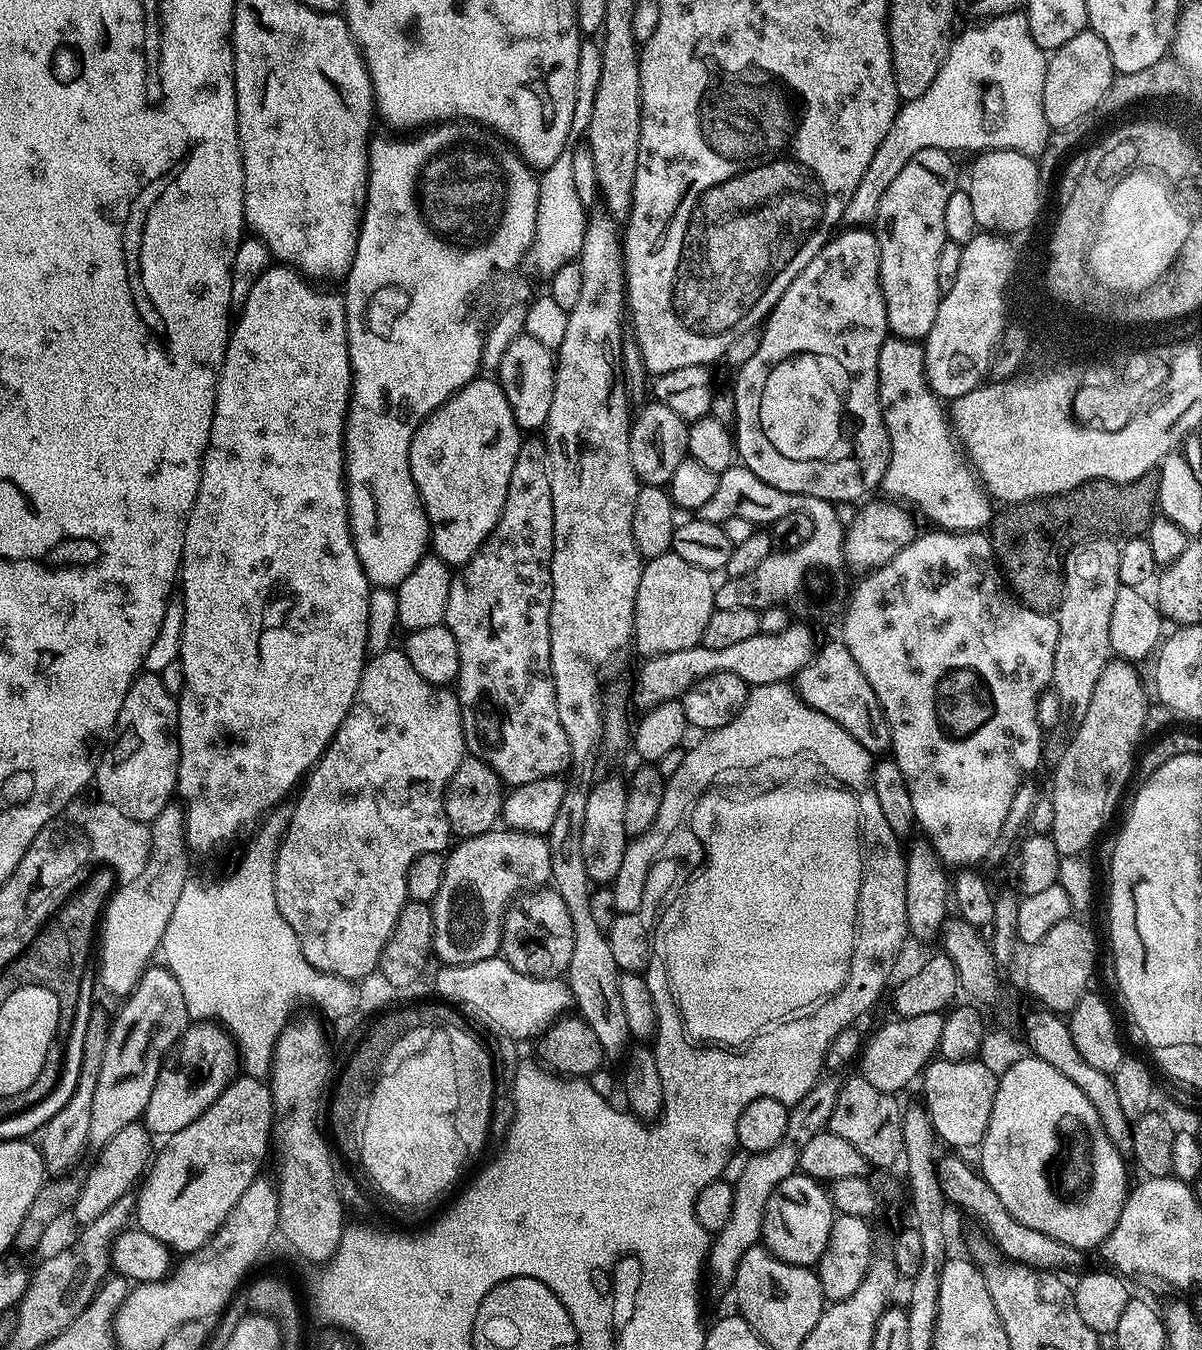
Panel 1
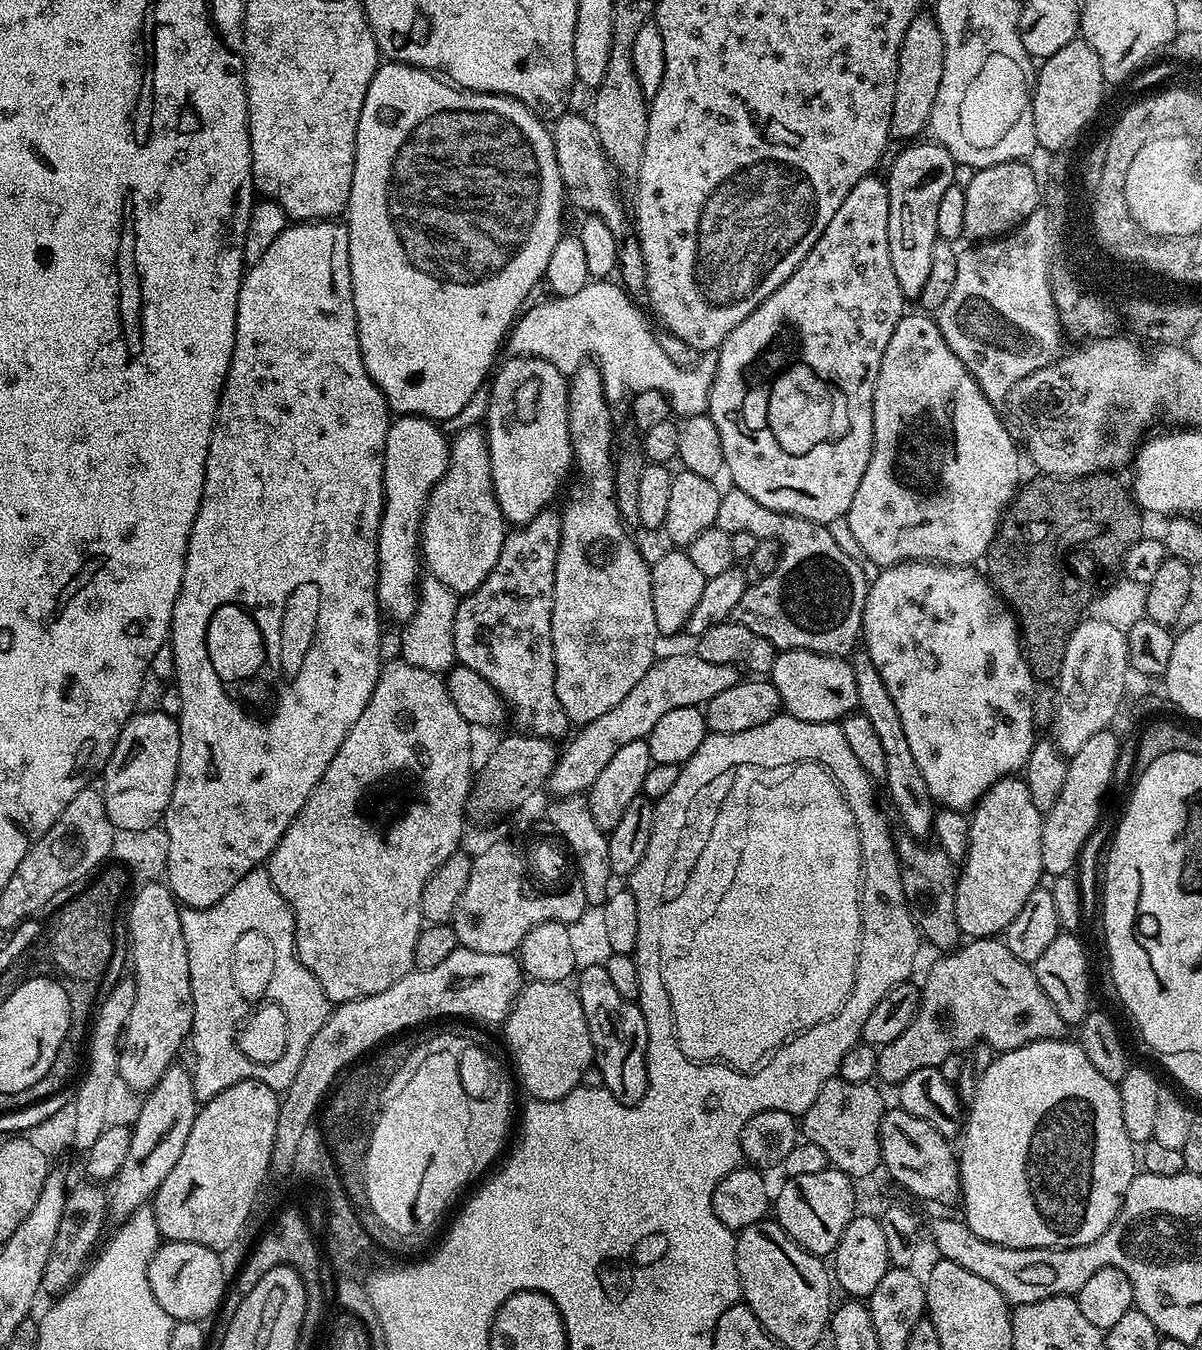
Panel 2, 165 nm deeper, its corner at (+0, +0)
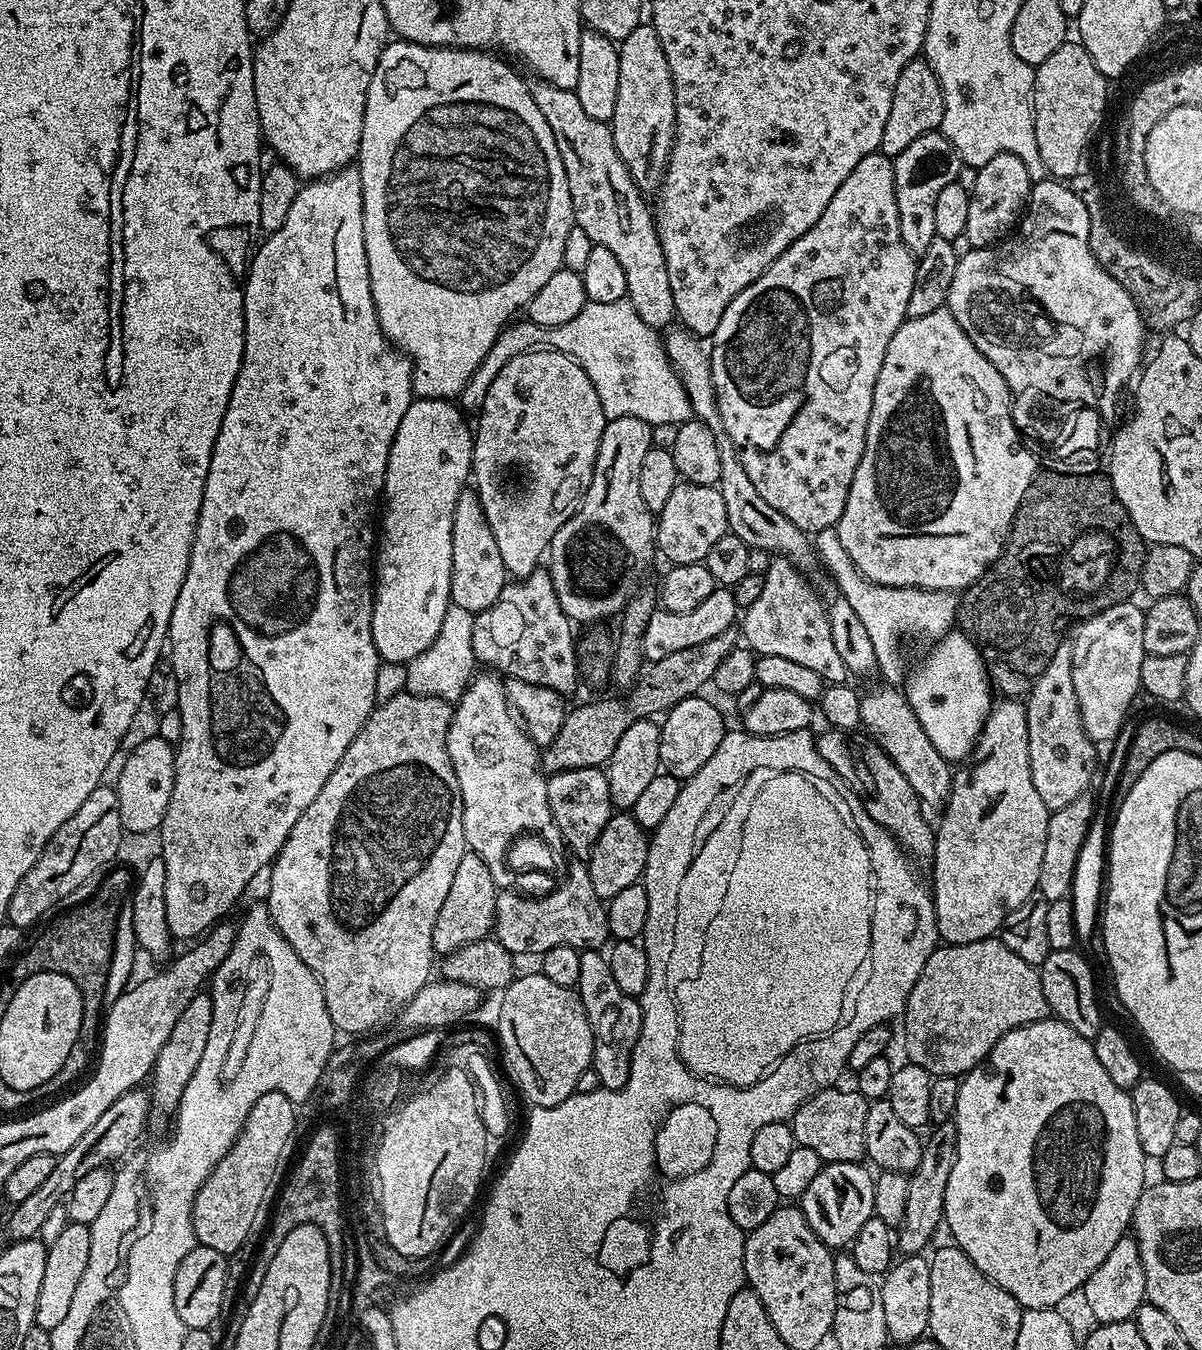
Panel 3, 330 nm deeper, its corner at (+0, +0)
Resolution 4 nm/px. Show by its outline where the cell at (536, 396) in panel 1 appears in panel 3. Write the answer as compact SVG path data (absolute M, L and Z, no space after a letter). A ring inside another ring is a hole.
M546 347L520 353L502 366L486 393L478 419L472 442L474 491L482 502L486 522L490 522L494 542L498 542L505 573L523 578L541 567L554 534L580 510L594 474L598 442L602 442L602 430L609 420L602 414L598 390L586 378L586 370L574 358Z

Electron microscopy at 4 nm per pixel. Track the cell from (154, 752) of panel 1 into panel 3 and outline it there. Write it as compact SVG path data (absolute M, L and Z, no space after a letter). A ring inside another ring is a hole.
M157 735L127 755L126 766L115 786L118 814L124 832L157 830L166 814L166 806L170 806L170 790L174 790L176 753L173 745Z

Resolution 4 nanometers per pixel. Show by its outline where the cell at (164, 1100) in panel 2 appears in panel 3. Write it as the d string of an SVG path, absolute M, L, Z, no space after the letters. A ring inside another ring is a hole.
M200 991L194 998L190 998L186 1010L174 1022L174 1030L170 1030L170 1038L158 1050L158 1058L154 1062L150 1073L150 1095L152 1097L152 1111L150 1120L153 1125L167 1125L175 1117L176 1107L182 1102L182 1090L186 1090L186 1082L198 1068L202 1053L206 1050L206 1041L210 1038L210 1026L214 1022L214 1002L207 991Z

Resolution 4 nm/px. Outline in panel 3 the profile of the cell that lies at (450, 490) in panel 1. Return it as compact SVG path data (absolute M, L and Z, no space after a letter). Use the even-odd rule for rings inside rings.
M466 490L458 498L458 506L454 506L452 545L454 546L450 578L452 603L474 614L494 606L494 602L498 602L498 594L502 594L504 589L506 573L502 554L498 554L498 542L494 542L490 522L486 522L482 502L476 497L475 491Z

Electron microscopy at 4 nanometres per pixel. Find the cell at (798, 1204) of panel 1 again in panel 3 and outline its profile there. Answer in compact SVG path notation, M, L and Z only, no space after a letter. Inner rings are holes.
M838 1162L825 1164L824 1169L806 1186L803 1196L798 1201L798 1207L803 1212L810 1230L818 1234L829 1250L840 1250L843 1246L851 1245L852 1239L866 1226L866 1222L874 1214L874 1186L876 1181L873 1173L864 1169L863 1163L851 1164Z

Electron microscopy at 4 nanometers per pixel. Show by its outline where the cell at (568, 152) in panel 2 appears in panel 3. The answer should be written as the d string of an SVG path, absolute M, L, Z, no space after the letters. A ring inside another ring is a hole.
M537 75L529 77L525 84L554 134L566 170L575 225L586 232L593 244L613 251L625 271L627 298L638 316L651 328L667 329L675 321L676 307L655 217L614 146L611 127L590 118L573 89L554 86Z

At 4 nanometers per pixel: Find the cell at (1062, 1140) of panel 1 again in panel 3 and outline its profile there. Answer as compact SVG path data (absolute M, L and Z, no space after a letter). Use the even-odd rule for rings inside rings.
M1049 1018L1015 1028L1006 1034L990 1050L988 1059L983 1060L976 1068L960 1080L956 1115L957 1150L954 1158L954 1168L950 1180L946 1182L945 1206L943 1223L953 1236L955 1247L961 1248L1002 1290L1006 1290L1016 1299L1021 1309L1025 1308L1055 1308L1063 1305L1067 1296L1072 1296L1083 1289L1084 1283L1102 1266L1106 1254L1114 1250L1114 1242L1118 1242L1129 1231L1134 1206L1138 1206L1138 1198L1146 1187L1144 1181L1144 1163L1146 1157L1142 1150L1142 1142L1138 1142L1138 1126L1134 1122L1134 1106L1132 1097L1125 1089L1118 1087L1109 1076L1102 1062L1098 1062L1098 1054L1094 1054L1091 1040L1082 1038L1078 1030L1074 1030L1061 1020Z

